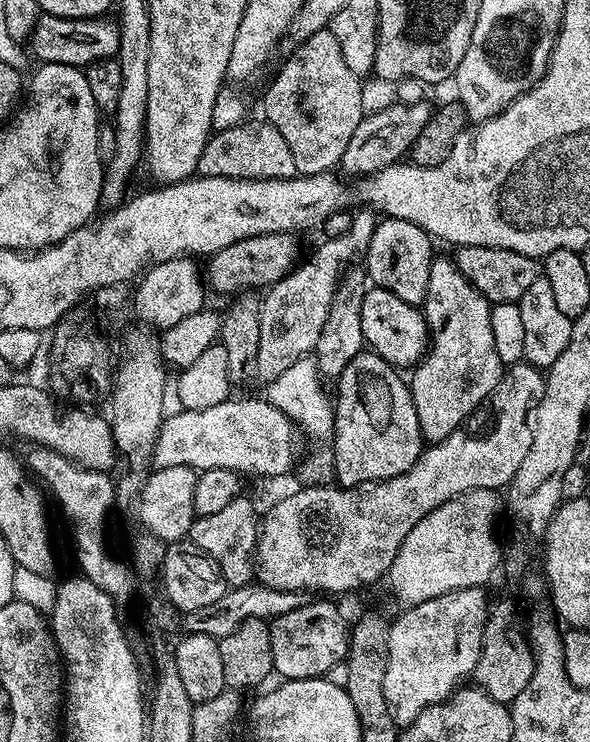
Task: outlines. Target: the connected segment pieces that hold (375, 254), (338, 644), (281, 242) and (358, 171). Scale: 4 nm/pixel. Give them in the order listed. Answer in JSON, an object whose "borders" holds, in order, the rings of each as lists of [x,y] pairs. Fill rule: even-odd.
{"borders":[[[[384,218],[376,225],[370,246],[366,253],[368,279],[377,288],[385,288],[396,294],[403,302],[423,305],[426,298],[426,282],[430,282],[430,266],[434,259],[432,253],[433,237],[414,222]]],[[[312,598],[305,602],[302,606],[298,608],[298,610],[290,610],[290,614],[282,614],[277,620],[271,621],[270,624],[270,650],[272,651],[272,667],[274,669],[275,675],[284,680],[314,680],[317,678],[324,678],[329,675],[328,672],[332,667],[335,666],[336,663],[343,661],[345,657],[348,655],[349,651],[349,633],[350,633],[350,624],[349,621],[344,621],[344,616],[339,612],[338,609],[335,608],[334,605],[331,604],[331,599],[328,598]]],[[[275,232],[254,238],[242,238],[242,242],[234,242],[234,246],[226,246],[207,261],[209,264],[208,268],[206,264],[206,280],[211,291],[213,288],[214,291],[231,297],[243,290],[271,288],[279,280],[291,275],[293,269],[297,267],[301,256],[300,244],[296,240],[299,239],[291,232]]],[[[423,99],[416,104],[401,104],[392,102],[389,108],[381,112],[365,115],[358,122],[358,130],[350,137],[350,143],[346,145],[344,157],[339,162],[341,169],[349,172],[349,177],[373,176],[378,170],[382,170],[391,164],[401,163],[411,153],[418,134],[422,134],[422,126],[431,118],[434,111],[433,105]]]]}

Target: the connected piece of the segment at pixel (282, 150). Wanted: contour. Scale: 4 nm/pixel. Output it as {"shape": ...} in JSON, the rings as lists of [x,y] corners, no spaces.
{"shape":[[[245,122],[212,134],[202,150],[196,171],[201,176],[225,176],[239,180],[289,180],[297,175],[294,154],[290,154],[286,138],[282,138],[275,126],[267,122]]]}

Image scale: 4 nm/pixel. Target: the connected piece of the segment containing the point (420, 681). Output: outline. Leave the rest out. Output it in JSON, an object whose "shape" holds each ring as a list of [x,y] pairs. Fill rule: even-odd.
{"shape":[[[483,587],[456,589],[442,594],[440,597],[430,598],[420,605],[405,607],[400,617],[391,621],[389,630],[389,661],[385,670],[385,696],[389,704],[390,714],[397,725],[406,726],[435,704],[441,704],[448,699],[457,688],[465,683],[464,680],[475,673],[478,658],[482,654],[484,645],[484,628],[488,625],[490,599]]]}

